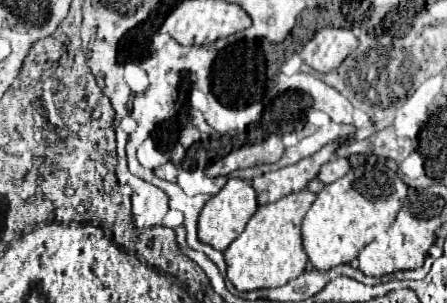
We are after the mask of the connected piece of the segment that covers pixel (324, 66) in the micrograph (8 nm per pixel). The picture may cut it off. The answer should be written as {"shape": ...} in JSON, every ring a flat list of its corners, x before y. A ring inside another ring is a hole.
{"shape":[[322,28,302,48,302,60,318,72,330,72,338,68,348,54,358,46,358,38,348,28]]}

